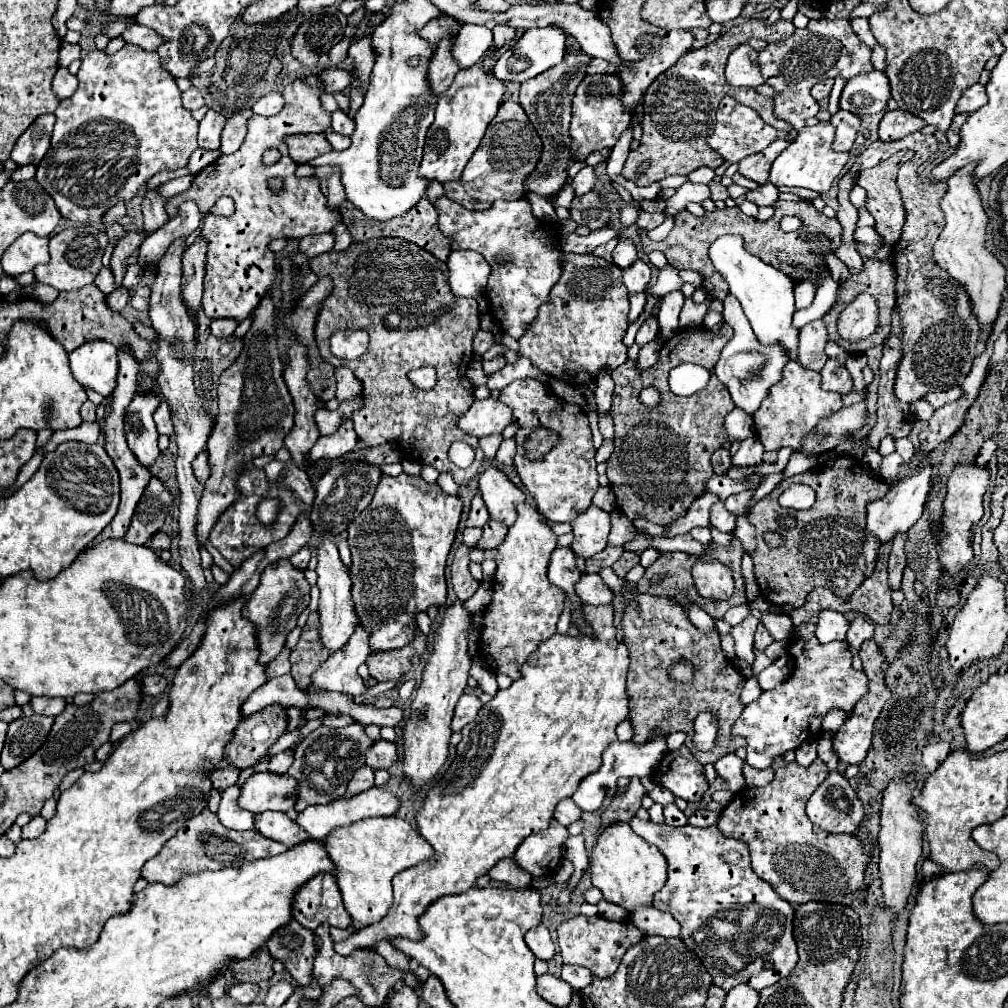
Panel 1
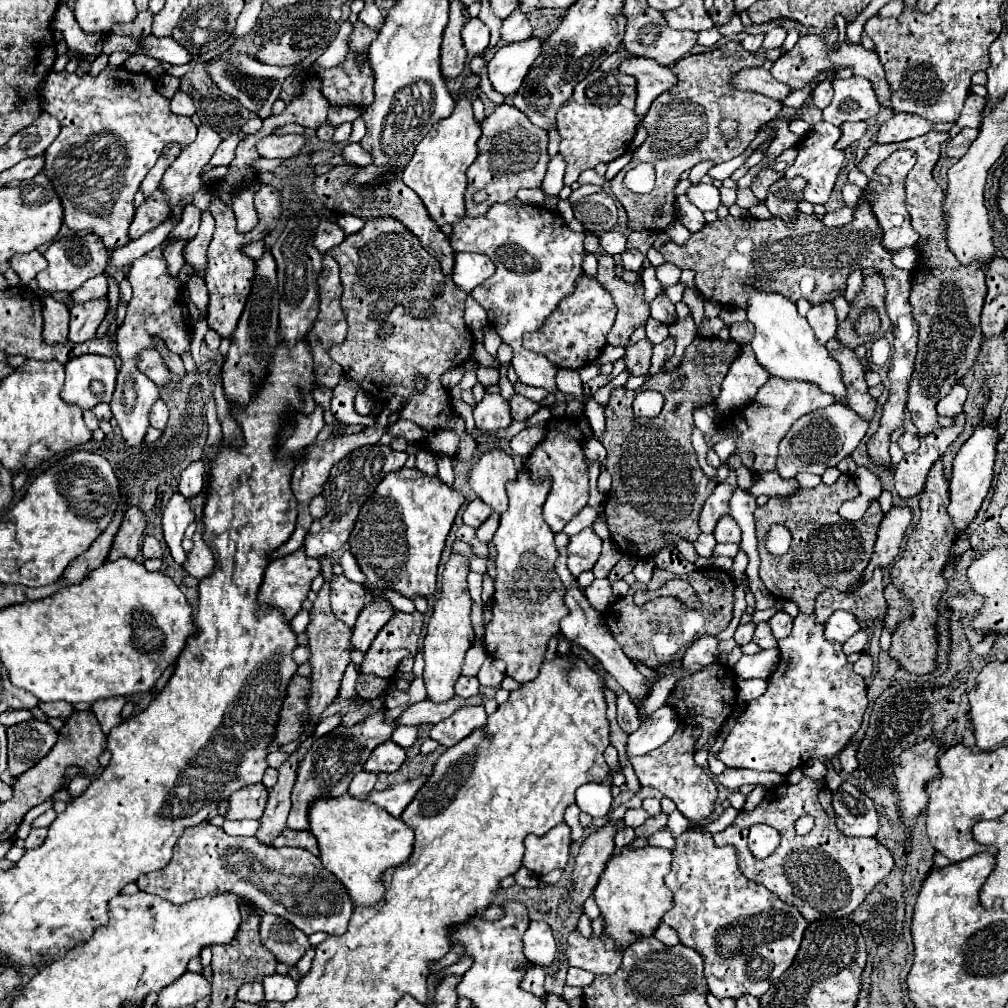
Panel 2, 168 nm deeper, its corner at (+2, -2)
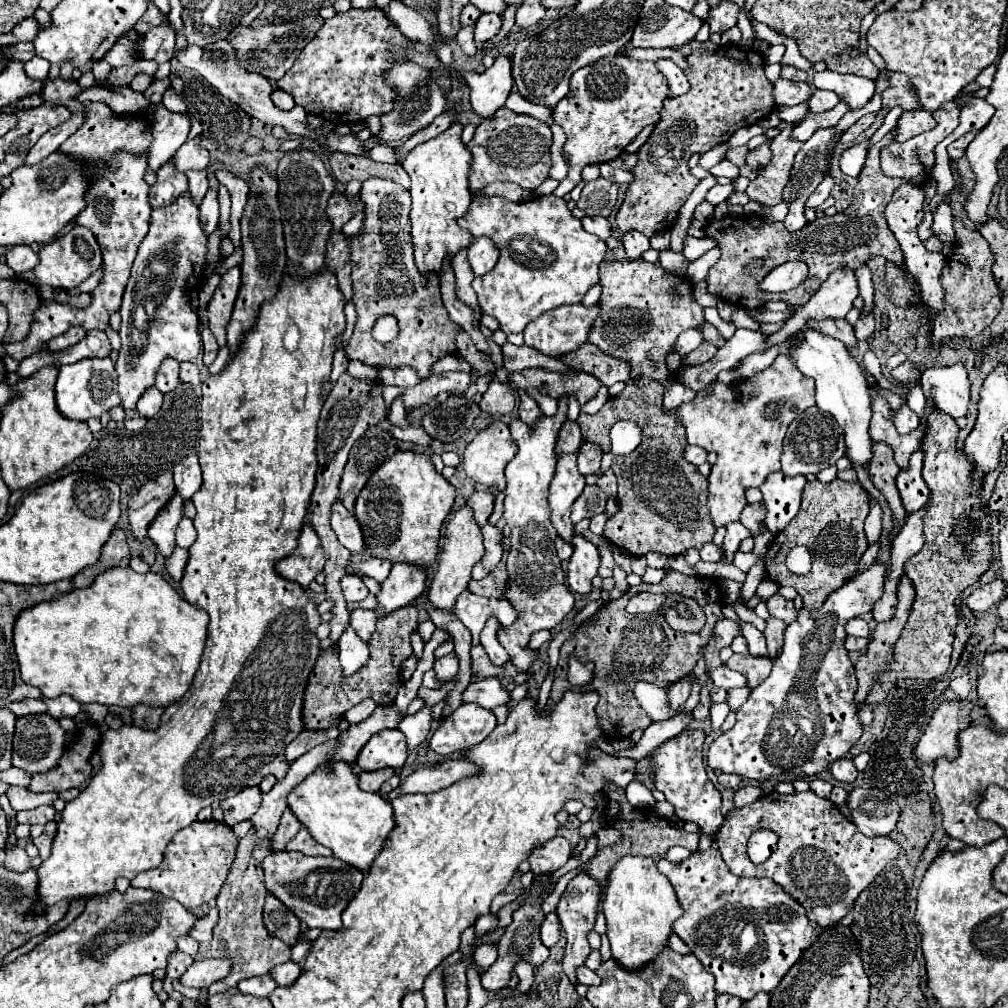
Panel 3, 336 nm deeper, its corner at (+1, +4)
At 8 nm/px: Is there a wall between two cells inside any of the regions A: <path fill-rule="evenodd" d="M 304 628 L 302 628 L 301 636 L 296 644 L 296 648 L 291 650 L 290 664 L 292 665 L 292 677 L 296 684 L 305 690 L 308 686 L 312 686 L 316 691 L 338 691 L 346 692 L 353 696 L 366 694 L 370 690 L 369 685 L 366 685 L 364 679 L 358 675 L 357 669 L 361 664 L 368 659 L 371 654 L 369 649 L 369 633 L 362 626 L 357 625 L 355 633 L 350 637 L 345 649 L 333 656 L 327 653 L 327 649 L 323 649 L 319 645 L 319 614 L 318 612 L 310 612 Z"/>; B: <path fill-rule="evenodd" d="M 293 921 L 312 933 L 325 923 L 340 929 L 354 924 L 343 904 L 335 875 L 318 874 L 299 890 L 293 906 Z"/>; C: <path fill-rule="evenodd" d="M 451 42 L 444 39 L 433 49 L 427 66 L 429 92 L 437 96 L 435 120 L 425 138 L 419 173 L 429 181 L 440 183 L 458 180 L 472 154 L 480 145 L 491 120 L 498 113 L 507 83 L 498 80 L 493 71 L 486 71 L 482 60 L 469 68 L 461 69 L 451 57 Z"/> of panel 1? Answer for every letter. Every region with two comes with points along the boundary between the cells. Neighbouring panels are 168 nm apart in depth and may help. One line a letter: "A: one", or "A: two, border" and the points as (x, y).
A: two, border (331, 656), (310, 675), (311, 684)
B: one
C: two, border (461, 69), (453, 77), (447, 88), (437, 97)

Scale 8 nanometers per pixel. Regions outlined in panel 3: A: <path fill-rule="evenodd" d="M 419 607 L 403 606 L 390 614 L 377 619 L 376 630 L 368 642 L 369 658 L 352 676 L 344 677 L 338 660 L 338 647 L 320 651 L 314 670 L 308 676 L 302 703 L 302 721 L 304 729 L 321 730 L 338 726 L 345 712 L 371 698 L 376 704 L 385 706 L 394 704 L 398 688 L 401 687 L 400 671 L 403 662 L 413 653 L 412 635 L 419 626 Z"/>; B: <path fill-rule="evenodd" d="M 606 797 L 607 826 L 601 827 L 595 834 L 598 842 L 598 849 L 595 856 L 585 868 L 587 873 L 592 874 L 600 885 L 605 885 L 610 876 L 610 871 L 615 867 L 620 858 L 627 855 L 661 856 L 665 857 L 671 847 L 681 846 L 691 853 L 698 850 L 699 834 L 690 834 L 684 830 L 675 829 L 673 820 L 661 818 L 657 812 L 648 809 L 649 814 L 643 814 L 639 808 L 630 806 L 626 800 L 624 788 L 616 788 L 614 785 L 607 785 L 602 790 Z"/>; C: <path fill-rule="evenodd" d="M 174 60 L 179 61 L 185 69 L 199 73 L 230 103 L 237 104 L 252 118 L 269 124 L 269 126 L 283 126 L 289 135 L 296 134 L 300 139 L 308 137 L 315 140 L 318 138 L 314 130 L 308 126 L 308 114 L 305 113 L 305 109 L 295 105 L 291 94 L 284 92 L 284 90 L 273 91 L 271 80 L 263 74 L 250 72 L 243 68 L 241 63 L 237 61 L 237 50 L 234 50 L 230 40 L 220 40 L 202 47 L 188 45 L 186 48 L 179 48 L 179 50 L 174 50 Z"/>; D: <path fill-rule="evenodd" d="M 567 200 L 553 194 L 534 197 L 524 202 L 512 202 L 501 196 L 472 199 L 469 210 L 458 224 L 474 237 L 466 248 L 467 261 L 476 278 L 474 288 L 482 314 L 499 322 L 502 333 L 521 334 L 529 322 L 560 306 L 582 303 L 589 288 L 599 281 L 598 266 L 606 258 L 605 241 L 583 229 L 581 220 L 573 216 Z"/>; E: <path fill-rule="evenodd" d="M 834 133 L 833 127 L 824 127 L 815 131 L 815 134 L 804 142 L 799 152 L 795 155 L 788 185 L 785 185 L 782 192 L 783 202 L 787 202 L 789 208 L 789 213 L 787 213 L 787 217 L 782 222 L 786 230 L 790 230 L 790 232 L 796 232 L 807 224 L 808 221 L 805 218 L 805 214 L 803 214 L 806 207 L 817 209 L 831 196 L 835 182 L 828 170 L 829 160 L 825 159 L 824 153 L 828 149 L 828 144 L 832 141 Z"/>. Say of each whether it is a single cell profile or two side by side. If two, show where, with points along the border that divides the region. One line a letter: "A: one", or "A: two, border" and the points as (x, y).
A: one
B: two, border (607, 825), (614, 826), (619, 831), (621, 838), (614, 843), (598, 848)
C: two, border (273, 91), (270, 94), (270, 99), (275, 105), (286, 110), (295, 106)
D: two, border (474, 238), (482, 235), (486, 236), (499, 252), (493, 268), (487, 273), (476, 277)
E: two, border (828, 170), (808, 195), (805, 200), (806, 206)

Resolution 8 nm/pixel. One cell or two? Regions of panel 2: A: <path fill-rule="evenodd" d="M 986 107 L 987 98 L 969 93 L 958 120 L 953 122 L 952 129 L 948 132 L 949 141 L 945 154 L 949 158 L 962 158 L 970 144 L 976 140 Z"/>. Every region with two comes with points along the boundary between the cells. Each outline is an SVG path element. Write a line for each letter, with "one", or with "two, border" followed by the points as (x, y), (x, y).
A: two, border (978, 129), (964, 127), (949, 139)

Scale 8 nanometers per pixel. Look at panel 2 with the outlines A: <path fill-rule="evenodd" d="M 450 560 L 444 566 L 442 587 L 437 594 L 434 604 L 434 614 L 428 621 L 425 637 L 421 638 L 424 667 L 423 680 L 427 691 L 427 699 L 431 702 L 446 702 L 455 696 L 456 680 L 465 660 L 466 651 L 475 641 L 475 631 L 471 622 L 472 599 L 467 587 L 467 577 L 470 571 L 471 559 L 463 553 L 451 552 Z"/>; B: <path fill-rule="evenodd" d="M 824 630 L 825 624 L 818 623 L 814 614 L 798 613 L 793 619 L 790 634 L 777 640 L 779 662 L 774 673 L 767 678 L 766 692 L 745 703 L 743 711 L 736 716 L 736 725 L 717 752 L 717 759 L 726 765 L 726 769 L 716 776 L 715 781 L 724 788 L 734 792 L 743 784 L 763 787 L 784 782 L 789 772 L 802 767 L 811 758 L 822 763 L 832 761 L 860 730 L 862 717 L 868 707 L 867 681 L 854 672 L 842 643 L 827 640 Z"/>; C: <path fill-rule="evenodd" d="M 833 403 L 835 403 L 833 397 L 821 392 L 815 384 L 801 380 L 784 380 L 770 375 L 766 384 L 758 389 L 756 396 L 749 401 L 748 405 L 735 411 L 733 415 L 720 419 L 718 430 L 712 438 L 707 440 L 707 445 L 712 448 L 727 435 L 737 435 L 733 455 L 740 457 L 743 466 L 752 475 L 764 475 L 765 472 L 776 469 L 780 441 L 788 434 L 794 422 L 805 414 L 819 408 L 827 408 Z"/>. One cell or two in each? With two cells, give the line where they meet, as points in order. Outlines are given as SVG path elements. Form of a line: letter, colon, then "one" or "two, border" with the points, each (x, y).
A: one
B: two, border (726, 768), (774, 771), (784, 778)
C: one

